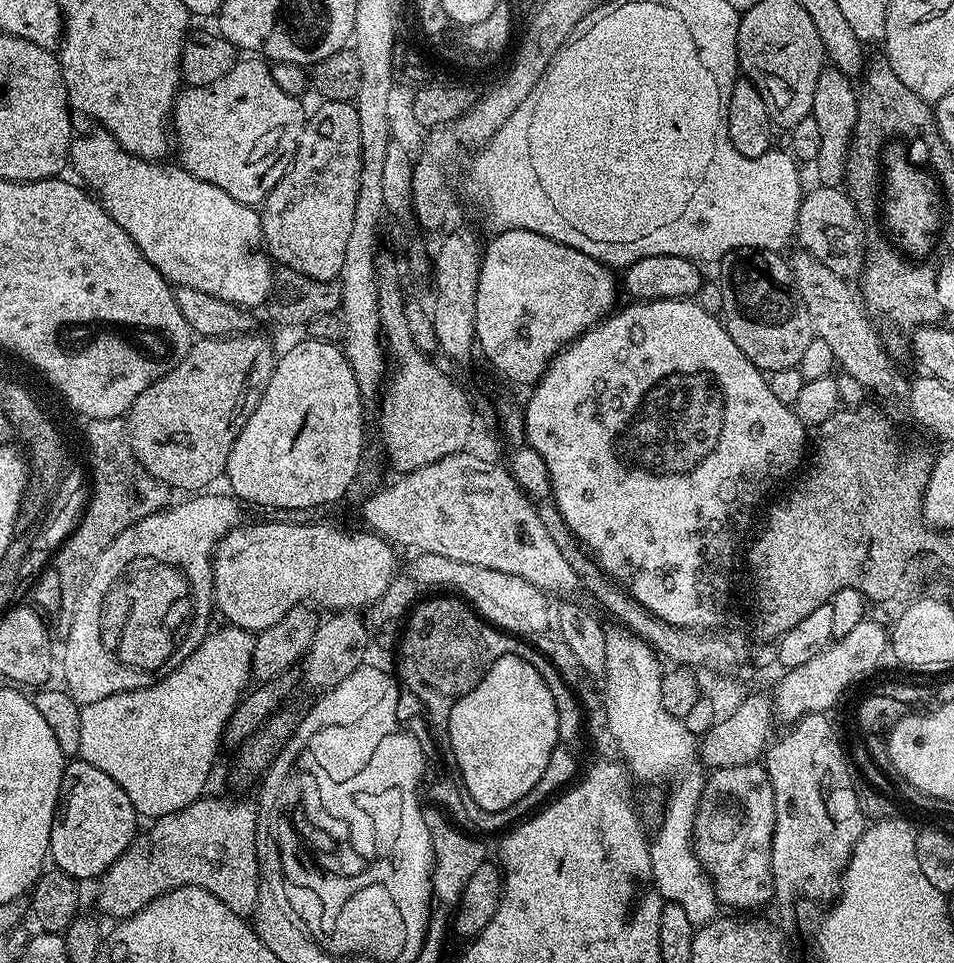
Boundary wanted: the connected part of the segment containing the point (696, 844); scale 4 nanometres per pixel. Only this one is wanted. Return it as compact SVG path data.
M763 763L718 768L707 773L692 827L692 850L696 853L700 867L712 881L717 901L723 907L724 904L728 907L725 909L760 910L768 899L773 899L772 835L775 825L774 790Z

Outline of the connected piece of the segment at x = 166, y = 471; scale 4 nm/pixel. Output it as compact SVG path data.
M235 334L200 338L192 349L158 382L146 386L138 398L134 398L132 411L127 413L128 445L134 450L138 462L154 478L158 478L169 489L181 488L184 494L200 494L216 479L224 476L224 467L230 458L230 450L242 434L242 426L254 414L266 386L276 369L277 353L272 353L272 344L253 334Z

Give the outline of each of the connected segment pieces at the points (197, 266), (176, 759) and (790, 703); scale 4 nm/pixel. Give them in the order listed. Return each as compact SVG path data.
M95 131L73 139L71 167L76 167L77 174L81 176L79 179L95 193L108 217L118 222L126 234L130 234L138 250L142 250L144 257L164 275L169 284L193 287L247 310L255 310L264 299L263 304L273 295L274 264L264 246L259 211L253 205L238 202L230 198L226 190L218 190L218 186L210 186L210 182L194 178L194 174L181 168L179 163L153 162L131 156L109 132Z
M223 627L218 629L217 632L216 629L209 631L208 637L200 643L198 650L194 650L194 654L190 654L190 658L186 658L186 662L182 662L182 666L178 666L178 670L174 670L158 683L152 684L149 688L139 688L129 692L115 692L110 694L110 698L101 698L99 702L90 702L81 707L82 746L80 747L79 759L90 762L90 766L98 766L98 770L102 770L102 774L110 774L110 778L114 778L114 782L118 782L118 786L122 786L122 790L126 790L126 798L130 798L134 810L141 817L159 818L169 816L205 795L204 787L208 784L208 775L212 772L212 763L215 762L216 755L222 752L224 724L227 723L230 714L234 714L241 696L244 695L252 680L252 659L254 658L254 646L256 645L256 636L253 633L241 628Z
M865 618L850 630L850 634L838 636L833 639L810 662L802 662L802 666L787 669L784 677L776 684L774 691L774 712L787 722L801 720L812 712L827 713L827 708L832 708L840 700L840 695L851 686L855 680L868 676L880 664L884 652L890 648L890 632L883 628L878 621Z

